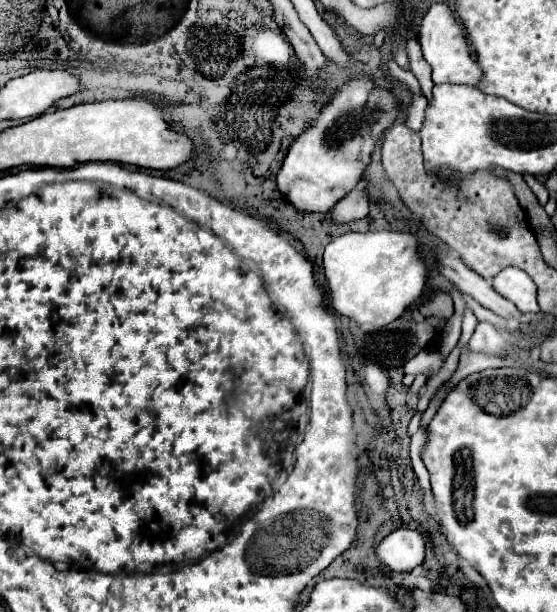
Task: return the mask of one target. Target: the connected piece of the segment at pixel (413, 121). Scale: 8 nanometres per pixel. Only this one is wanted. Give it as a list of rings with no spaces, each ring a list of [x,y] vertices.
[[[414,95],[408,109],[406,109],[406,121],[404,125],[418,131],[422,127],[422,121],[424,121],[424,109],[426,109],[426,99],[422,95]]]

